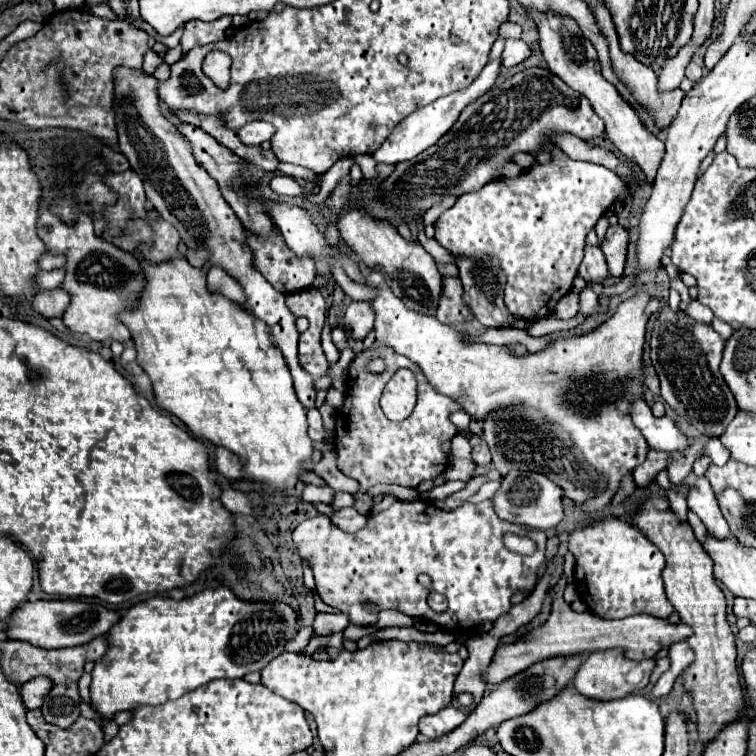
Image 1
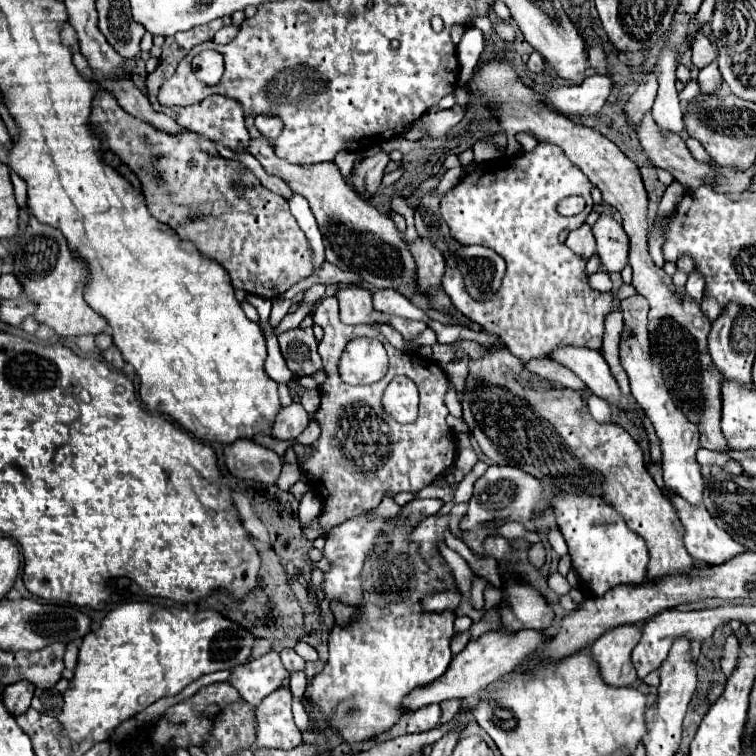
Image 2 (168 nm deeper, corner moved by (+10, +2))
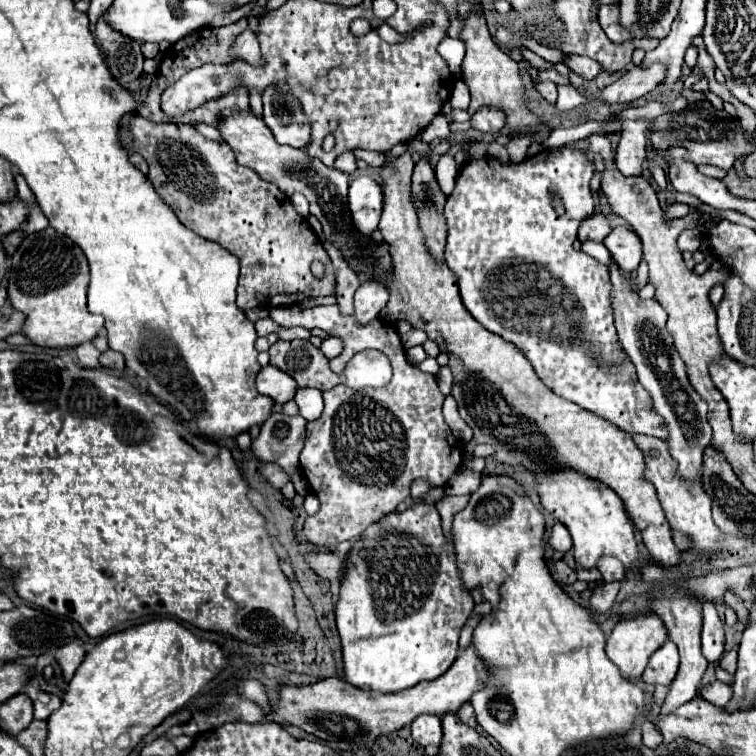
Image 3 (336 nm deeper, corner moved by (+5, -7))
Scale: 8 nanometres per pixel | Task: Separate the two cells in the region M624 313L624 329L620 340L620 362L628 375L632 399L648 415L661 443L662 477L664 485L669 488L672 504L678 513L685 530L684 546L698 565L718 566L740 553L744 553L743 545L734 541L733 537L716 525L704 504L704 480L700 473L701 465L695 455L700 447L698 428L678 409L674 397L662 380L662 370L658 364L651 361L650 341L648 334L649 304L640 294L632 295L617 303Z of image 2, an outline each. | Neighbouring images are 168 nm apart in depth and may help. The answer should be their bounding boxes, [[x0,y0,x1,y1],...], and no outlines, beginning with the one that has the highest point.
[[617,294,704,505],[670,495,744,565]]

